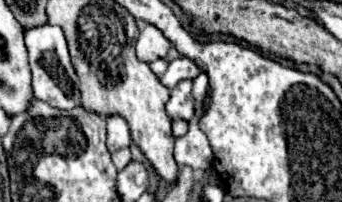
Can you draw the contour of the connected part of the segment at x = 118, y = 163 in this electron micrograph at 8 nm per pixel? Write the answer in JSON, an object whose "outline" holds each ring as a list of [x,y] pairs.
{"outline":[[[121,149],[121,151],[113,153],[111,159],[113,159],[117,171],[123,171],[123,167],[127,167],[127,163],[131,163],[131,151],[129,149]]]}

